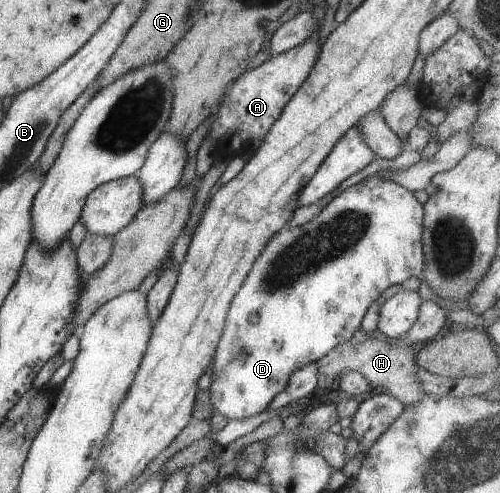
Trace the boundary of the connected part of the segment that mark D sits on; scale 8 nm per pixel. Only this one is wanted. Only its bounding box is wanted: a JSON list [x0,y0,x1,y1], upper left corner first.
[209,170,425,421]

